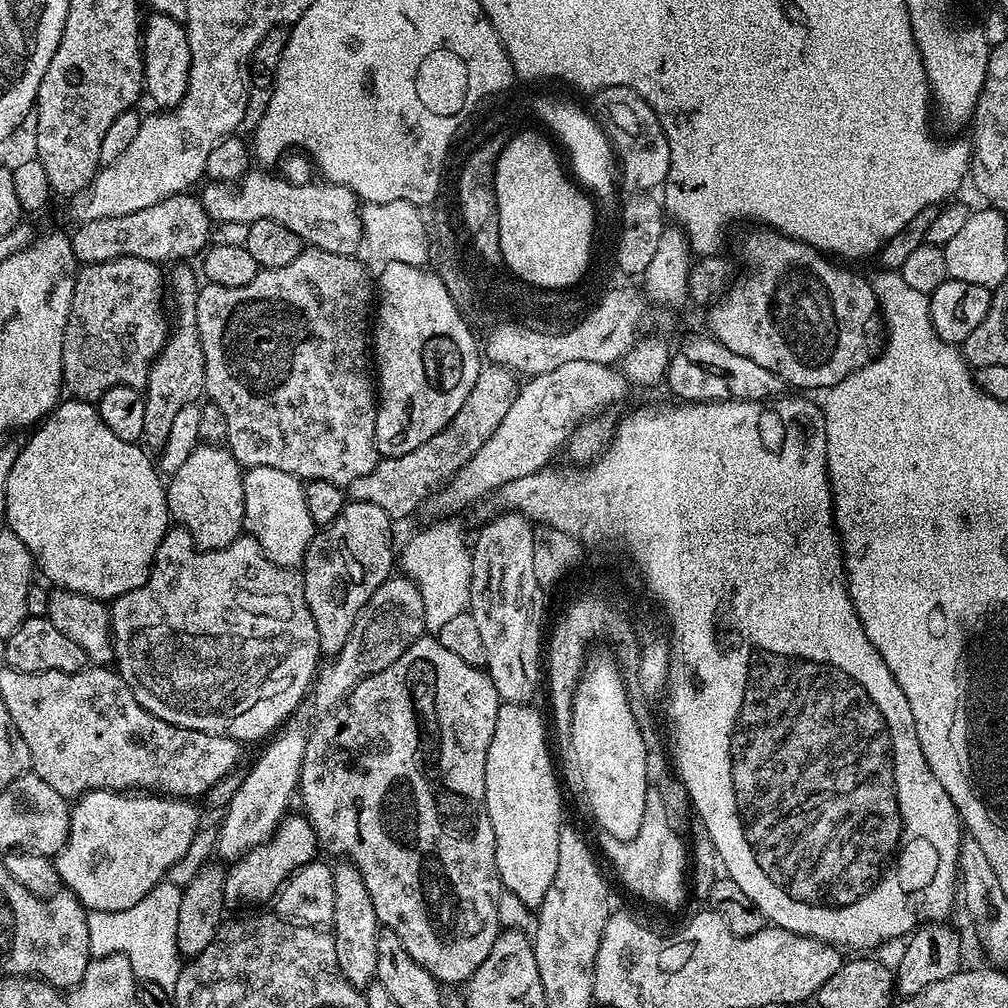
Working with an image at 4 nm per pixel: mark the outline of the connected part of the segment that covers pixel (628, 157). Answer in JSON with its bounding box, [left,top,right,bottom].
[590,88,670,194]

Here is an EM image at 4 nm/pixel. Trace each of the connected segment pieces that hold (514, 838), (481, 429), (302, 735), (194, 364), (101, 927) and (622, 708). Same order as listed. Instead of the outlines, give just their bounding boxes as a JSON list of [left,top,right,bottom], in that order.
[[485,703,562,906],[346,365,518,520],[216,724,309,861],[142,262,206,450],[87,880,182,993],[571,655,649,840]]

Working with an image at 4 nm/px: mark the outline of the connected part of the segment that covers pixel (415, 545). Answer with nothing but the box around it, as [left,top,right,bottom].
[398,524,472,634]

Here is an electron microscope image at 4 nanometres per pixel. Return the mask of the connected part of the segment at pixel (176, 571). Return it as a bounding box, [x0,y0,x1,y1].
[110,527,322,742]

